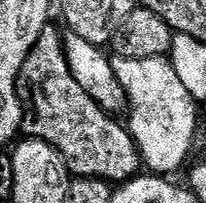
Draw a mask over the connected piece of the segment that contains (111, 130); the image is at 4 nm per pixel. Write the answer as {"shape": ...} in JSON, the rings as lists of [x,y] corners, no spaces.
{"shape":[[[49,25],[38,33],[34,49],[22,61],[16,82],[16,96],[22,109],[21,132],[29,139],[46,141],[64,158],[73,176],[81,179],[104,179],[119,185],[136,178],[142,171],[140,150],[132,140],[127,126],[119,118],[104,111],[74,81],[66,61],[66,49],[61,28]]]}

